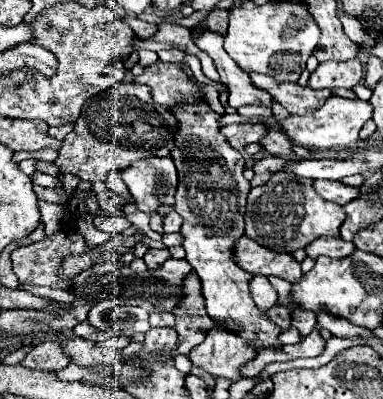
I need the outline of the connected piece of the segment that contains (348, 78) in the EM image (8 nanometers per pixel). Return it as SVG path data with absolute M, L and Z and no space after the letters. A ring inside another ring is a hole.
M359 59L351 61L323 61L309 77L311 89L333 89L333 87L345 87L351 89L363 79L363 67Z

